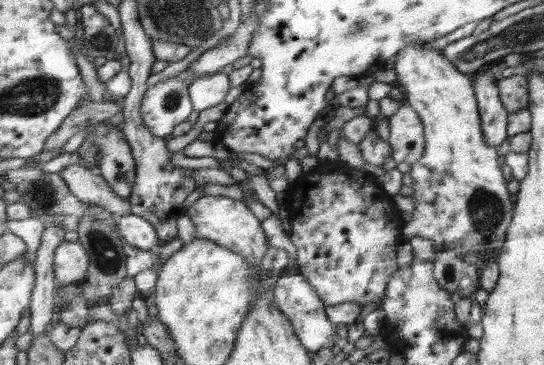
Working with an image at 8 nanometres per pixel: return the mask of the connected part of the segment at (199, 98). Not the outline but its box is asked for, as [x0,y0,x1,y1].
[191,70,231,112]

